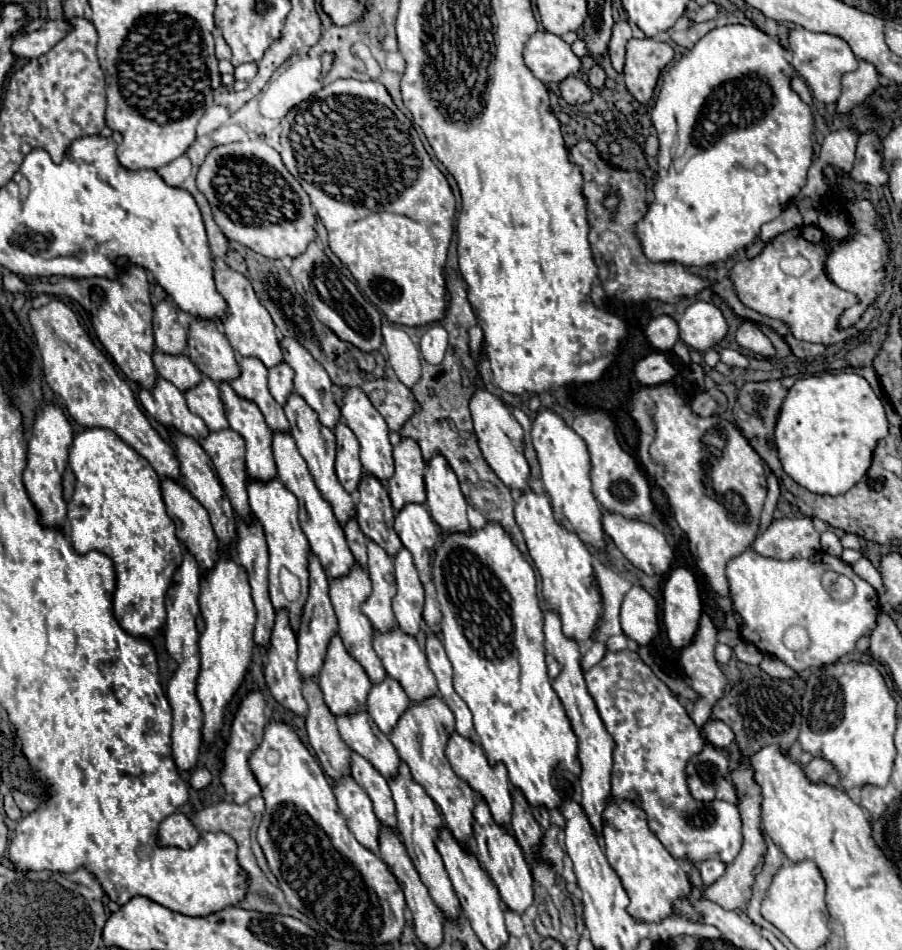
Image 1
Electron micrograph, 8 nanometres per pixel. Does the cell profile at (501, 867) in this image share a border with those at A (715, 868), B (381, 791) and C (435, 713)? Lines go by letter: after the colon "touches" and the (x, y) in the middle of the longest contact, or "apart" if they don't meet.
A: apart
B: apart
C: touches (472, 818)

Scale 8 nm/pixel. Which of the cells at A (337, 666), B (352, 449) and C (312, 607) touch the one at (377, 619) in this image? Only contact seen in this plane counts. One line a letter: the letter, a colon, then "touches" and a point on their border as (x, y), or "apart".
A: apart
B: apart
C: apart

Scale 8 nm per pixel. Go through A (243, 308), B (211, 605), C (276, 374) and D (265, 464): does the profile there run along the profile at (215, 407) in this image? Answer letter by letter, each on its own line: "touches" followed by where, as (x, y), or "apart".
A: apart
B: apart
C: apart
D: touches (222, 404)

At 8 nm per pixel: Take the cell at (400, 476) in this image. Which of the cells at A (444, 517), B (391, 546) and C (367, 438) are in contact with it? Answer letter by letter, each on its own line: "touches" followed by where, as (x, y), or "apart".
A: touches (424, 483)
B: touches (388, 496)
C: touches (393, 465)

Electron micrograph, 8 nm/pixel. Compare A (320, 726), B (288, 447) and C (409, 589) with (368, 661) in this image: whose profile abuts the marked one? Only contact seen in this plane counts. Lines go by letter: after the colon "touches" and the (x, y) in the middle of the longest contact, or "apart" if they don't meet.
A: apart
B: touches (343, 574)
C: apart

